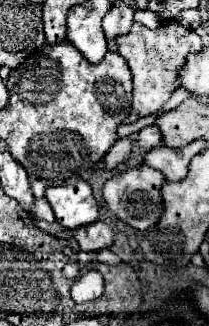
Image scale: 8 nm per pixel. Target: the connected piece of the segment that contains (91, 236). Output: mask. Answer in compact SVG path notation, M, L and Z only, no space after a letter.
M95 222L91 226L81 226L73 232L75 232L75 238L83 252L99 252L103 248L111 248L115 242L113 230L103 222Z

